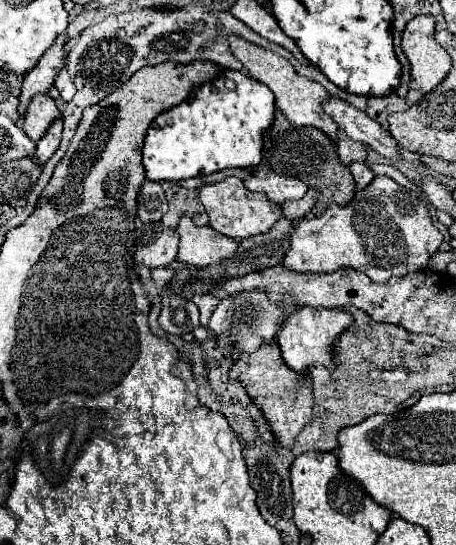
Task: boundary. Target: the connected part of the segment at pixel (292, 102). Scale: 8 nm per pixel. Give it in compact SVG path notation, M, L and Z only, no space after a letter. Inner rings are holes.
M231 34L227 38L227 42L229 42L231 54L245 66L247 74L253 80L265 84L273 92L275 106L287 116L287 120L291 124L295 124L295 126L315 126L315 128L327 132L327 136L331 136L333 140L337 138L337 124L333 122L331 116L323 114L321 102L323 102L323 98L327 98L327 90L319 82L313 82L313 80L307 80L305 76L299 76L287 58L283 58L283 56L271 52L271 50L265 50L261 46L255 46L255 44L251 44L251 42L247 42L239 36Z

